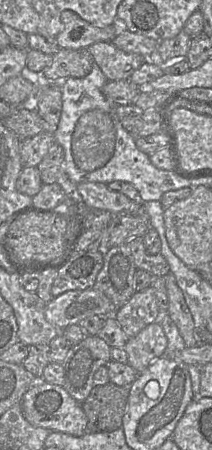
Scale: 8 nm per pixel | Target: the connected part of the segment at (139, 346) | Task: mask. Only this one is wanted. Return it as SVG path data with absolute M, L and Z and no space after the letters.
M158 322L143 328L136 336L129 338L124 346L128 364L142 373L156 359L166 355L166 335Z

